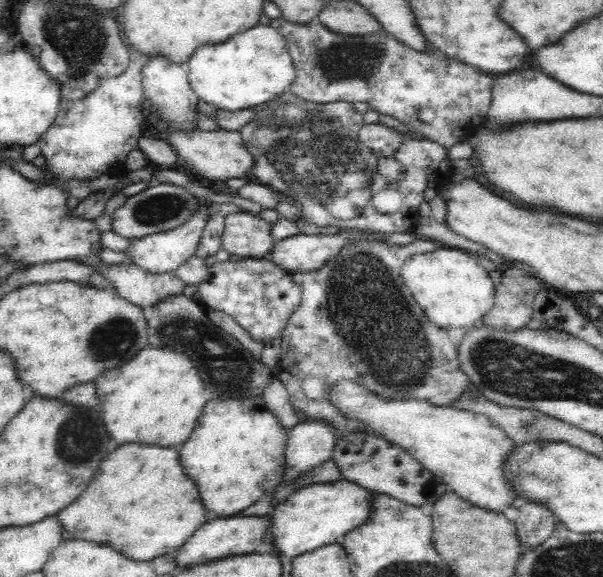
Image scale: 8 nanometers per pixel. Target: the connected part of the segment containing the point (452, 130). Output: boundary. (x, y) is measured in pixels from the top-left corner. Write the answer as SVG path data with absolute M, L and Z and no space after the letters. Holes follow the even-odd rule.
M319 16L312 19L311 23L294 23L279 17L272 19L271 26L286 38L296 72L287 91L296 94L300 99L316 103L367 103L370 110L381 115L382 120L375 123L372 129L362 130L359 140L378 156L393 156L406 138L424 138L442 144L445 148L452 147L456 143L467 141L487 123L494 81L490 75L482 73L474 66L458 62L441 52L414 51L385 30L370 35L336 33L321 25ZM424 107L430 107L436 113L430 123L424 123L417 118L418 111Z

